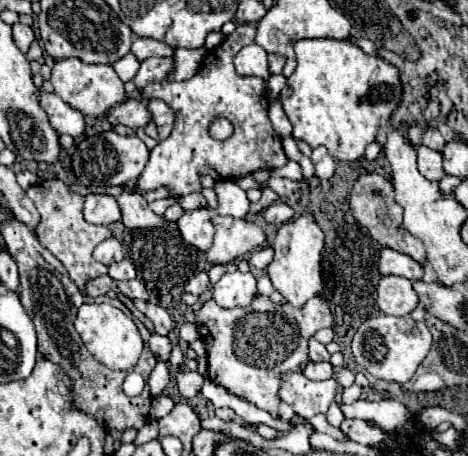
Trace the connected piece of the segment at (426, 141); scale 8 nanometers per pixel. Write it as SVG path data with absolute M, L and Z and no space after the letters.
M427 128L425 132L423 132L423 142L421 142L423 146L429 146L429 148L435 148L435 150L443 150L443 146L445 146L445 138L441 136L441 132L437 130L437 128Z

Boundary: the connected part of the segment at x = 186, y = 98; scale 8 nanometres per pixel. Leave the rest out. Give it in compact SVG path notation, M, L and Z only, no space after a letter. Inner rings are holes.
M239 24L233 34L229 34L223 44L215 50L209 50L203 58L197 74L185 82L163 80L147 84L141 90L141 98L159 98L169 104L175 112L175 126L169 138L159 140L151 150L151 158L137 178L139 190L155 190L159 186L171 188L173 196L182 197L190 193L200 193L201 174L209 174L213 180L229 180L239 174L249 174L257 168L279 168L287 162L287 156L281 146L281 138L271 128L267 118L267 90L265 82L257 76L241 78L233 68L233 58L243 46L255 42L255 26ZM225 116L233 122L233 136L219 142L213 140L207 132L207 126L213 118Z

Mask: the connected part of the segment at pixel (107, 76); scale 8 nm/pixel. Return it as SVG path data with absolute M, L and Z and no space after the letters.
M79 58L57 60L51 68L51 84L67 104L89 116L103 116L109 108L125 100L125 88L111 64L85 64Z

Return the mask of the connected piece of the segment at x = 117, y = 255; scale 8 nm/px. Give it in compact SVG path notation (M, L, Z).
M111 236L111 238L103 240L103 242L95 248L93 256L95 256L95 260L99 260L101 264L109 266L109 264L113 264L113 262L123 260L123 258L125 258L125 250L123 250L123 244L121 244L117 238Z

